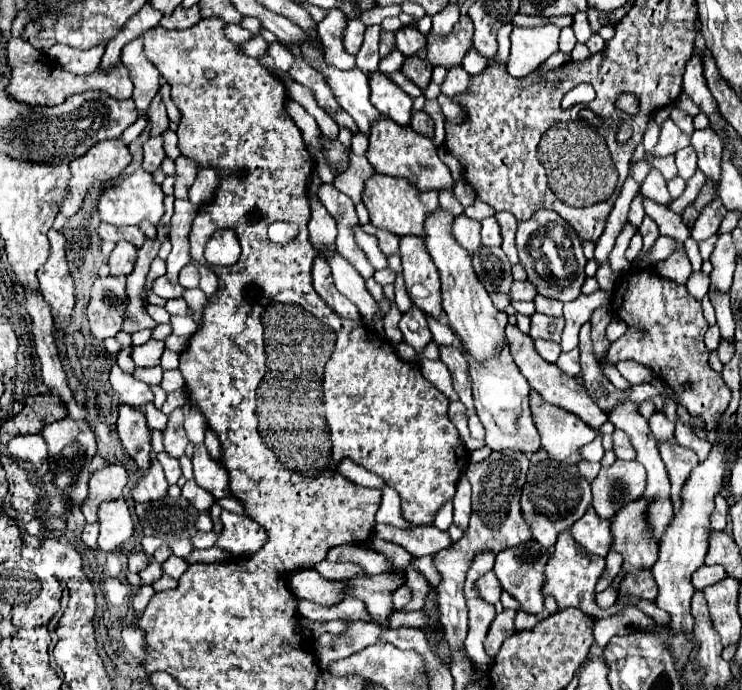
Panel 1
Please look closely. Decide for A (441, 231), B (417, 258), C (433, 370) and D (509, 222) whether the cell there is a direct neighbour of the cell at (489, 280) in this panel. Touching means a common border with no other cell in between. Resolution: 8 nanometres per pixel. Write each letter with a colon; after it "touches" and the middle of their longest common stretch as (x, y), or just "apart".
A: touches (477, 276)
B: apart
C: apart
D: touches (506, 255)

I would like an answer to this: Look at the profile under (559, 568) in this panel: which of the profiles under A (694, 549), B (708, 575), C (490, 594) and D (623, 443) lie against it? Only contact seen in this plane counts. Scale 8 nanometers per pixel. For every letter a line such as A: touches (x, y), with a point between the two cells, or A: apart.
A: touches (664, 611)
B: apart
C: apart
D: apart

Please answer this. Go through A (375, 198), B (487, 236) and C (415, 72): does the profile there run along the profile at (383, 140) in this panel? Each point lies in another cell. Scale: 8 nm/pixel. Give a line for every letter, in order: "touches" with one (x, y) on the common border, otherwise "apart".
A: touches (407, 180)
B: apart
C: apart

